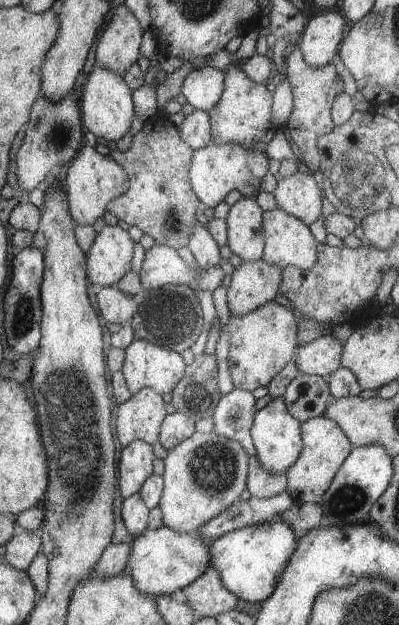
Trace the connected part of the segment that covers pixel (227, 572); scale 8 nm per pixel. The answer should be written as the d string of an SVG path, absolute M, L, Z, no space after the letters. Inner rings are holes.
M280 518L233 530L212 541L210 566L222 575L227 590L251 603L266 601L278 588L282 572L298 546L294 529Z

